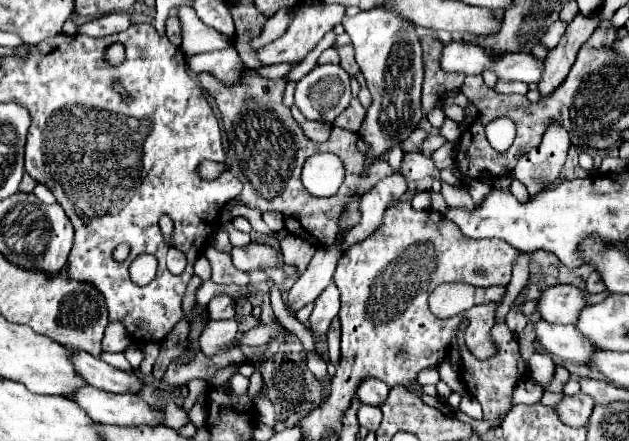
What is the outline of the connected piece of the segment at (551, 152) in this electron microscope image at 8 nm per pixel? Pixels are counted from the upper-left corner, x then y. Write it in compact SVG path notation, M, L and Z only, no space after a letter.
M552 124L548 128L548 134L544 134L542 144L518 160L518 164L512 172L512 178L520 180L528 188L530 198L534 198L548 184L552 184L560 178L568 148L570 148L568 132L560 130L560 126Z

